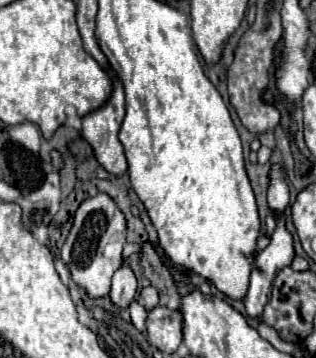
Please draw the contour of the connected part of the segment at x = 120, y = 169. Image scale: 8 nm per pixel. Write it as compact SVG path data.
M114 81L114 91L104 107L82 117L82 137L94 149L94 155L102 169L114 177L122 177L128 169L118 131L124 119L124 89L120 81Z

